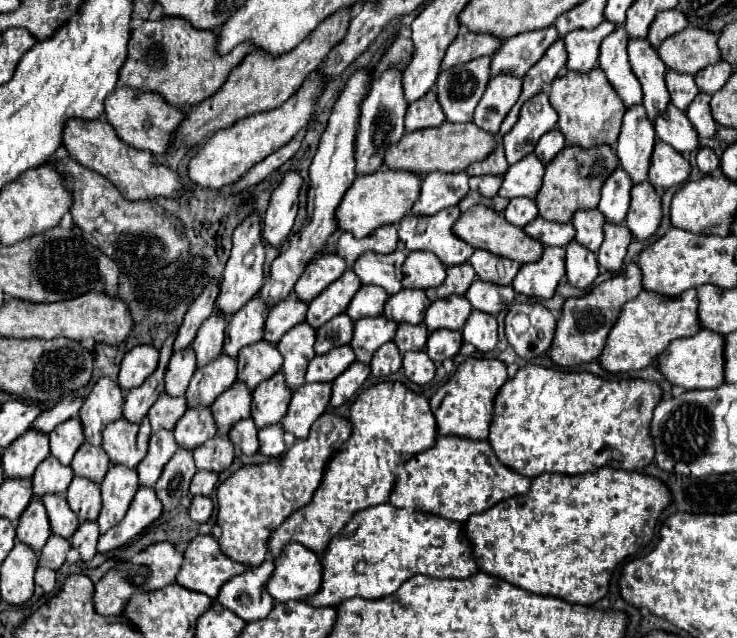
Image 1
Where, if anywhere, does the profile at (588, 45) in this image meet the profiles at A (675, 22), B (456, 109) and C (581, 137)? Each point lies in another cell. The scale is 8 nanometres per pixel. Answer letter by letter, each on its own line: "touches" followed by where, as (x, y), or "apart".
A: apart
B: apart
C: touches (581, 71)

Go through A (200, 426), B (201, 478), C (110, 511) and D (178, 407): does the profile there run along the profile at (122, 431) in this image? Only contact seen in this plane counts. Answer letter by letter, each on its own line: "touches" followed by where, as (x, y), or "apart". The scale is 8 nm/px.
A: apart
B: apart
C: touches (124, 464)
D: touches (149, 423)

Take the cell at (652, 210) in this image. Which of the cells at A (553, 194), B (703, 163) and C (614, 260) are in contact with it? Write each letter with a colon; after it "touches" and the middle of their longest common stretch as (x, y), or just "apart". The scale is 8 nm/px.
A: apart
B: apart
C: touches (629, 229)

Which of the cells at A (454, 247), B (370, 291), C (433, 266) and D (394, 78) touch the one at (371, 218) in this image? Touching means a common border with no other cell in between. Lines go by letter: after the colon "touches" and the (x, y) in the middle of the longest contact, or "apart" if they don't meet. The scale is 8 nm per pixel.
A: touches (402, 217)
B: apart
C: apart
D: touches (371, 172)

